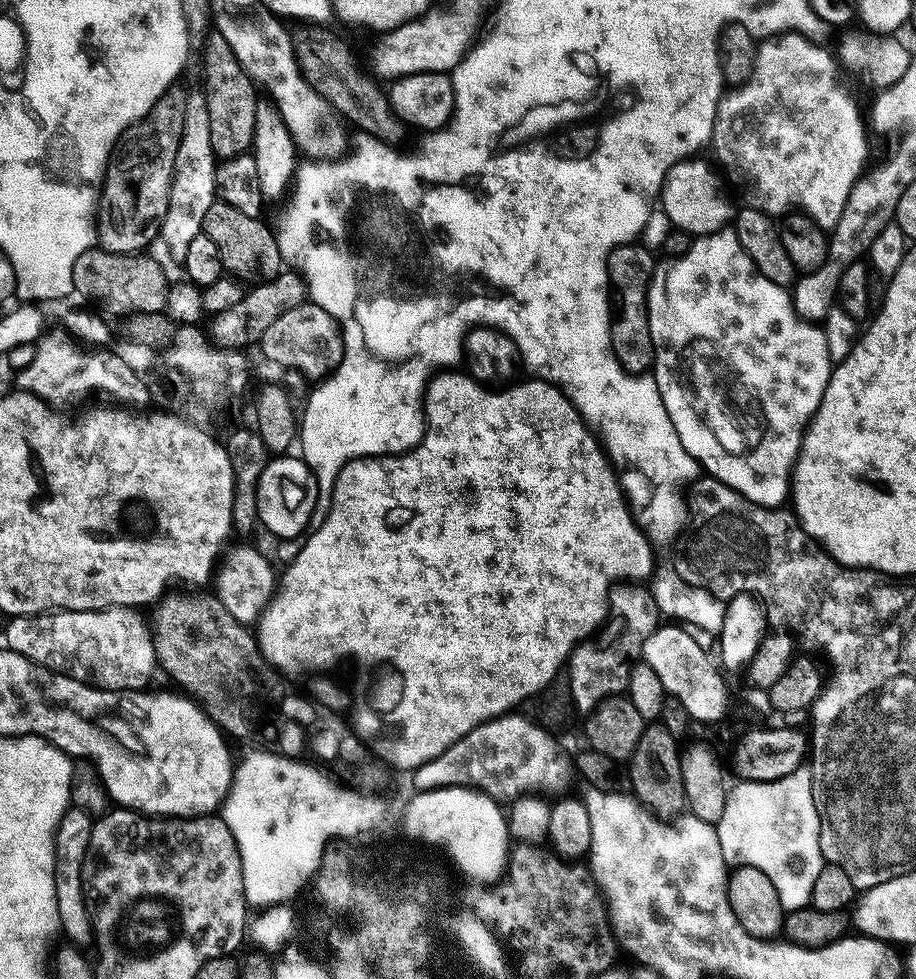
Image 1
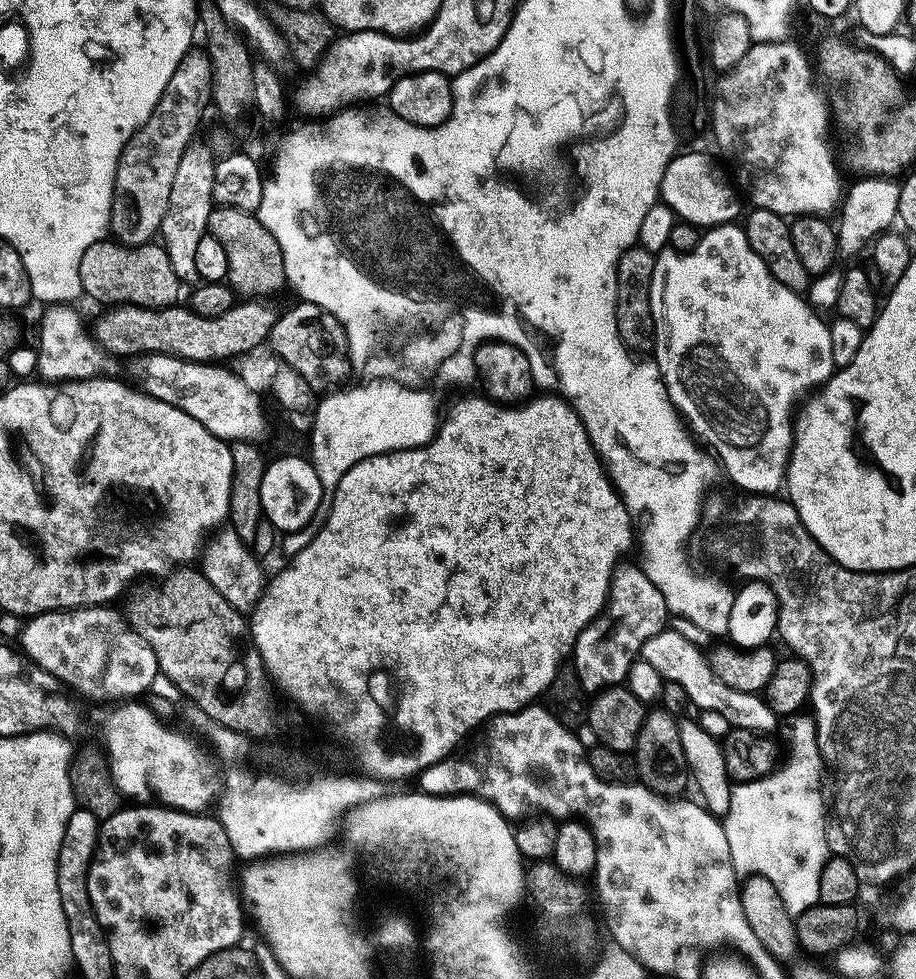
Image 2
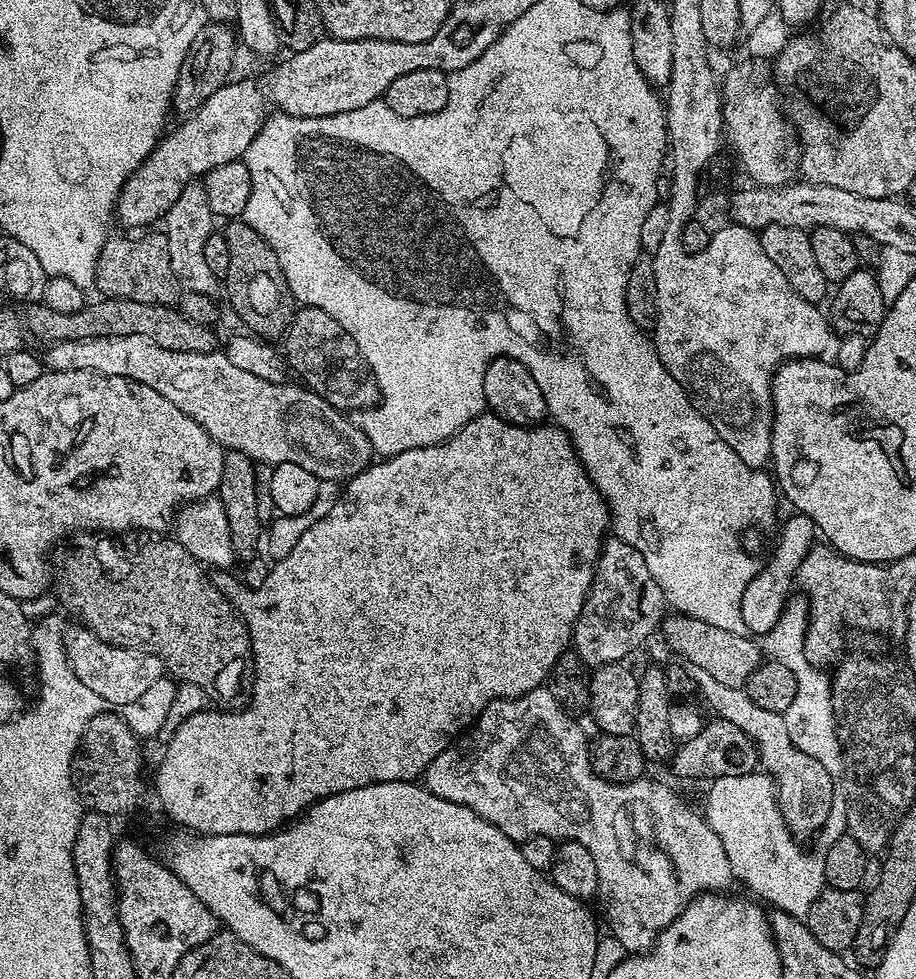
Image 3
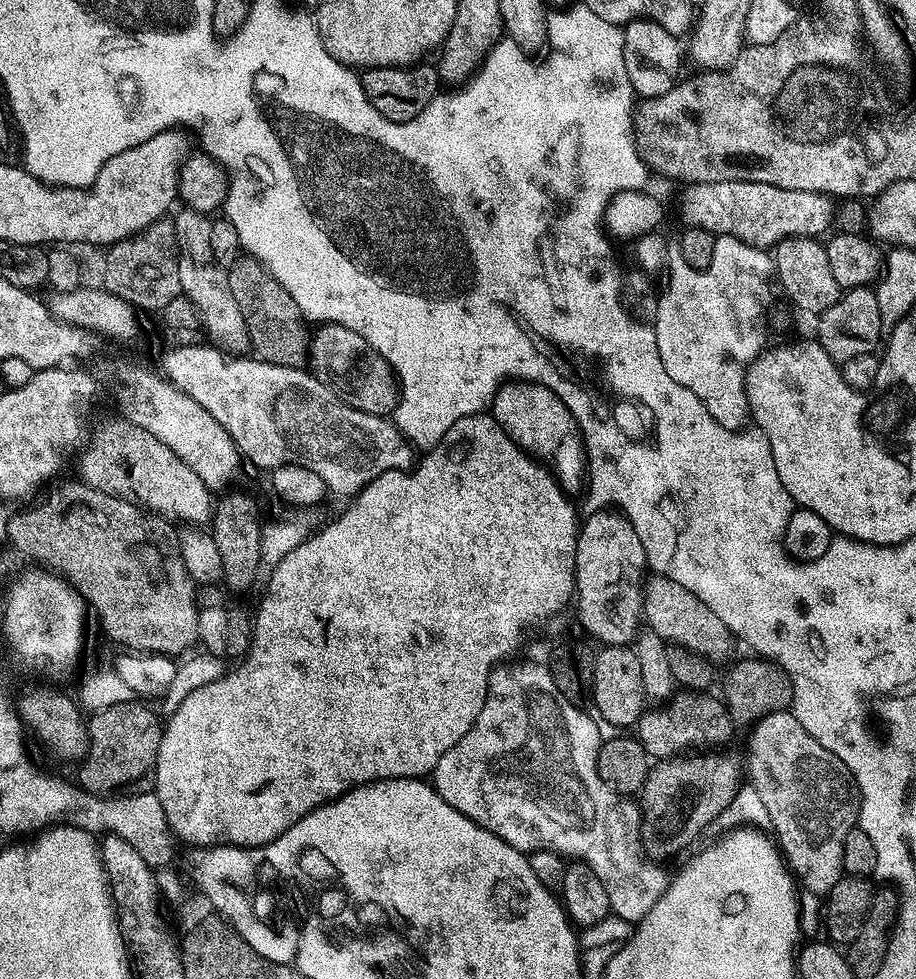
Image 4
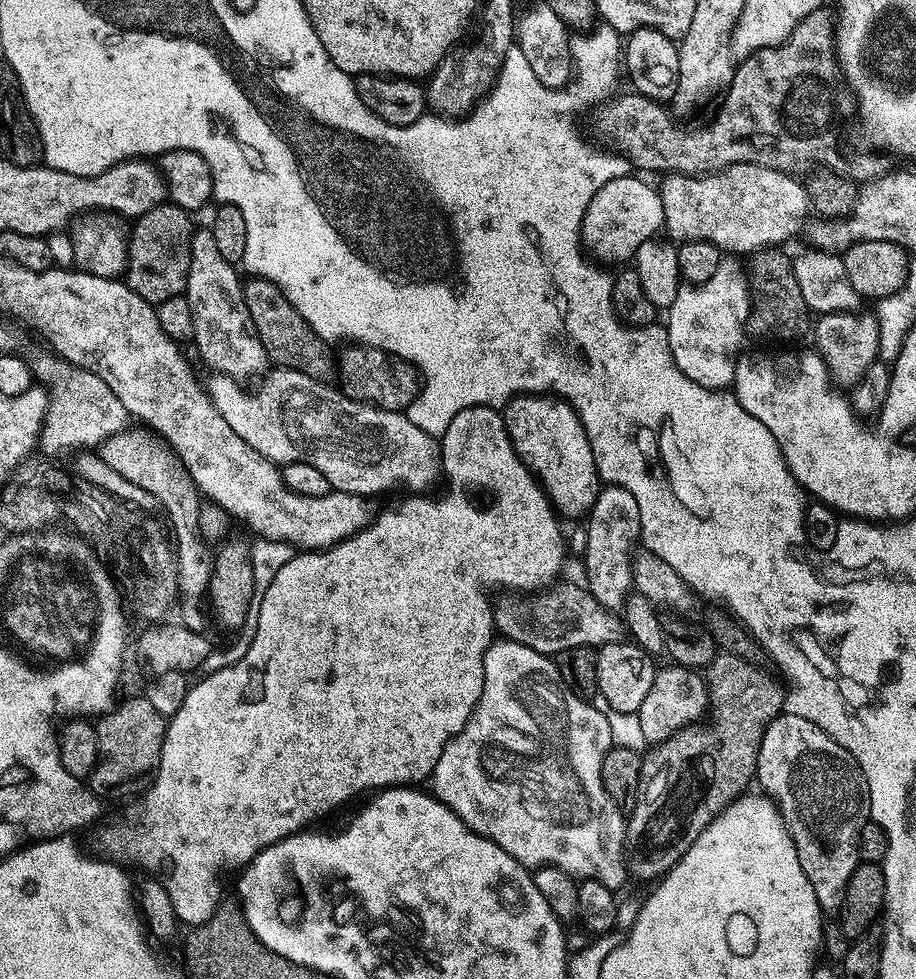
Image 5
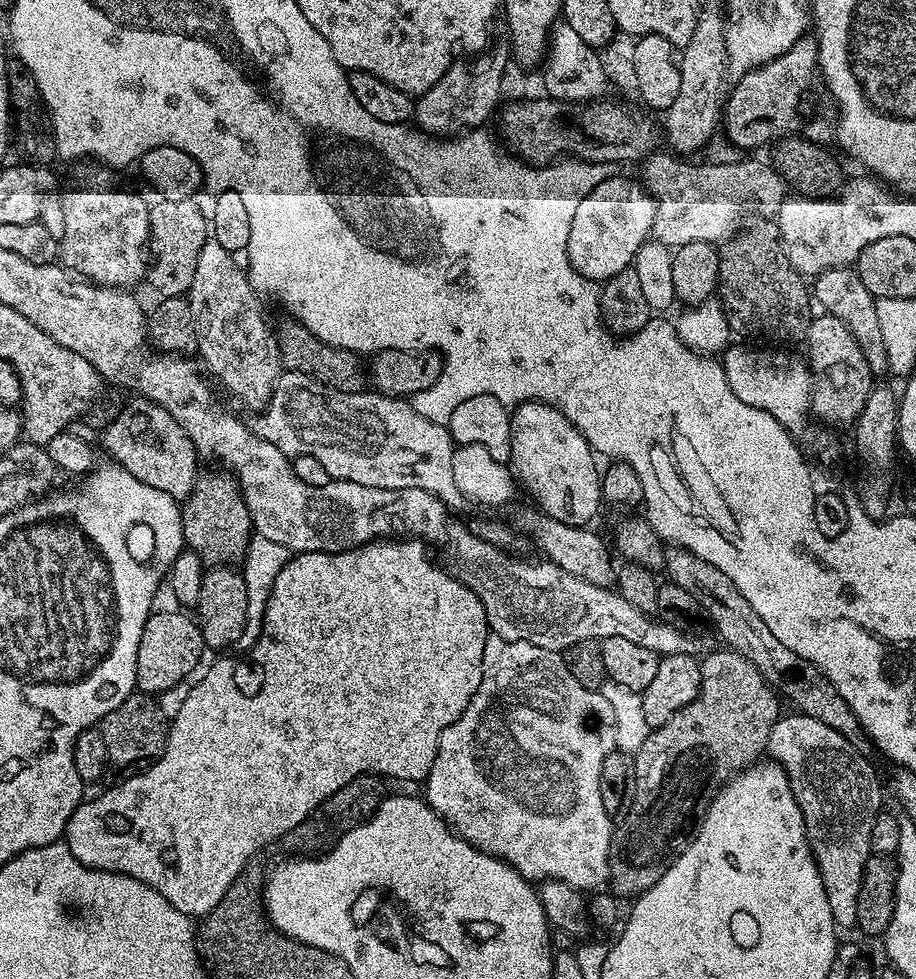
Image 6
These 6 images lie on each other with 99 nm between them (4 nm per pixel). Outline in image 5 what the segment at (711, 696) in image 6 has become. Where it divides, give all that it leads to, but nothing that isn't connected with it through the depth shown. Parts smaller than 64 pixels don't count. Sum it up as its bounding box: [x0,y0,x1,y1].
[626,654,785,881]

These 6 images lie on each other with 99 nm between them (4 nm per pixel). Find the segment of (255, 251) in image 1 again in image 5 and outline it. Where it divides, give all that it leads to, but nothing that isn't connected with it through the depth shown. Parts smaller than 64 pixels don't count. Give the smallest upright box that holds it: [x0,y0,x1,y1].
[243,278,332,381]

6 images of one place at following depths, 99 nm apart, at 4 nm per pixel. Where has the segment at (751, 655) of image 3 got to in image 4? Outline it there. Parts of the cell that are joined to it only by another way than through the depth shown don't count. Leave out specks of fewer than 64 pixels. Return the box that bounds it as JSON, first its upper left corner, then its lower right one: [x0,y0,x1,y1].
[643,575,734,662]

